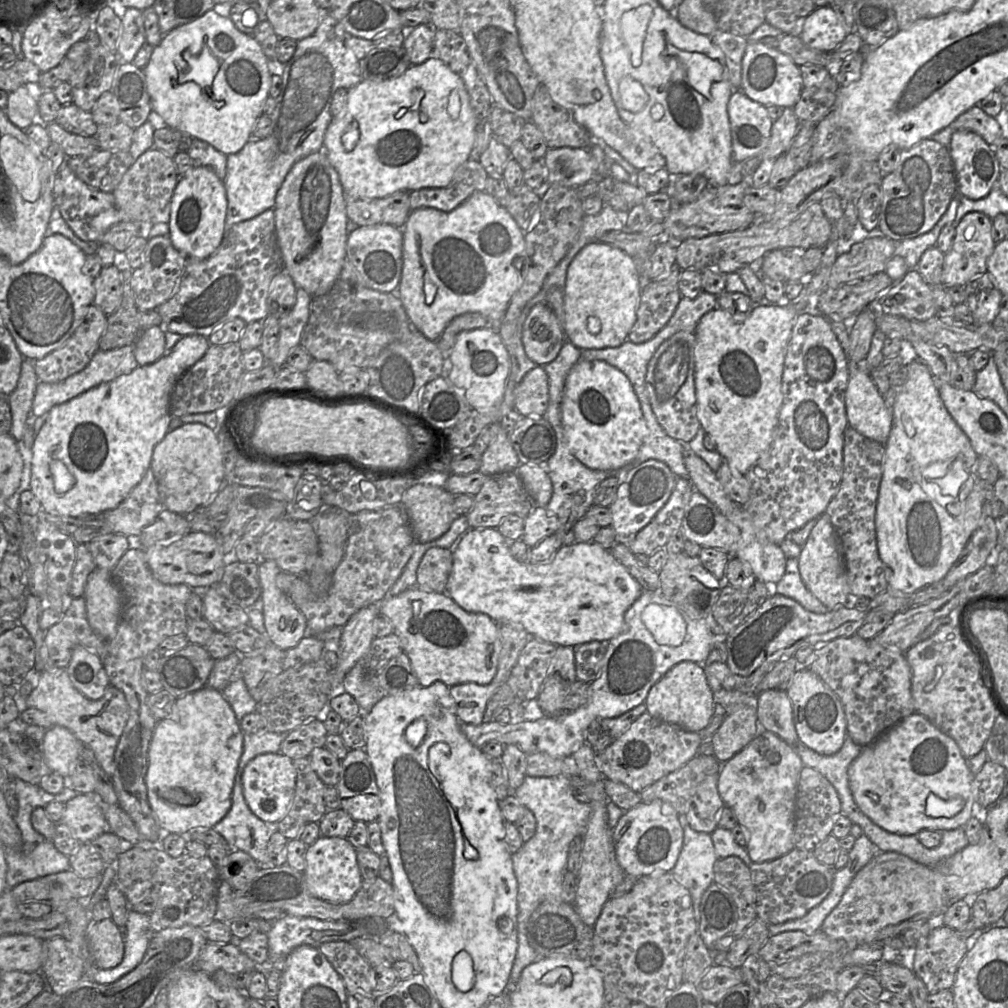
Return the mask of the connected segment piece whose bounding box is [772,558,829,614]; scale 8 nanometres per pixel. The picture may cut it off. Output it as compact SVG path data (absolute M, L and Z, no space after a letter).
M787 558L786 571L781 580L774 585L772 592L795 600L807 611L817 614L823 614L829 611L829 609L807 589L802 581L799 572L798 558Z

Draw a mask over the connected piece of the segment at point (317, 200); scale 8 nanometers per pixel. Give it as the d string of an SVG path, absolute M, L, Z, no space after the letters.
M324 150L312 153L297 161L280 186L274 204L275 228L278 246L287 272L297 288L302 288L311 297L327 293L340 275L346 258L347 214L345 193L339 176Z

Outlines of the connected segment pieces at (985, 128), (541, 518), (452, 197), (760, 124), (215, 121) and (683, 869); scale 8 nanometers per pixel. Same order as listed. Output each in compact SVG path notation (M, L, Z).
M978 105L973 106L954 120L950 127L955 131L970 131L979 135L988 145L997 143L1005 135L1000 123L987 115Z
M535 506L532 512L524 519L524 533L522 540L532 548L544 538L557 532L559 521L546 507Z
M469 159L444 188L423 188L409 193L410 209L435 208L450 212L476 191L485 191L488 174L479 161Z
M734 90L727 111L734 161L741 163L760 156L769 143L773 124L766 107Z
M213 10L163 35L161 42L153 48L143 72L152 110L163 118L166 125L209 143L225 155L238 152L251 139L269 97L272 76L269 60L254 37L240 32L229 17L220 16Z
M688 824L683 830L683 846L677 862L670 872L692 897L698 932L701 898L706 889L714 882L714 863L718 857L711 834L697 832Z

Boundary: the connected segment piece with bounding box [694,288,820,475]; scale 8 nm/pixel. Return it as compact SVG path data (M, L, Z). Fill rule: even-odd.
M806 288L801 293L800 297L794 301L784 301L778 304L767 305L755 305L751 314L743 322L736 322L730 313L716 307L715 309L704 314L699 320L695 329L695 371L694 371L694 383L697 400L697 417L701 427L709 434L715 441L717 446L717 452L722 456L732 470L738 471L742 475L746 475L747 472L755 466L756 462L760 458L761 454L770 449L774 430L778 423L779 412L783 403L782 393L782 374L784 370L784 361L787 353L790 336L792 333L793 325L797 316L800 313L820 314L815 309L815 298L806 297Z

